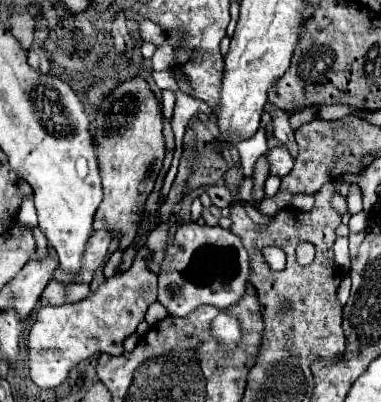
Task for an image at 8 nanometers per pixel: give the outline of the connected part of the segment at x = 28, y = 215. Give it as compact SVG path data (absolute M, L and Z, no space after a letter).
M24 197L22 201L22 207L20 207L20 213L18 213L18 221L22 223L28 223L28 225L38 225L36 221L36 207L34 207L34 197Z

